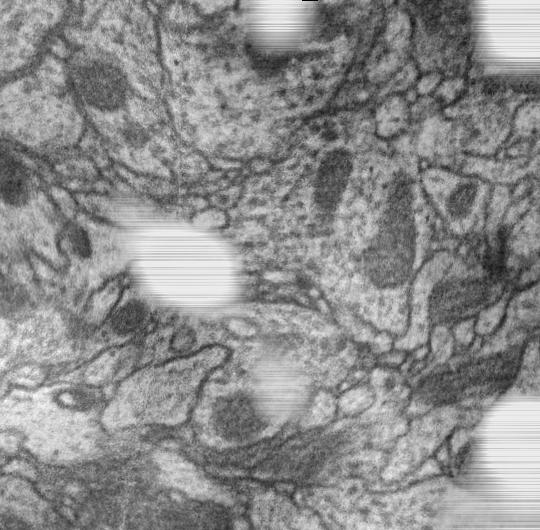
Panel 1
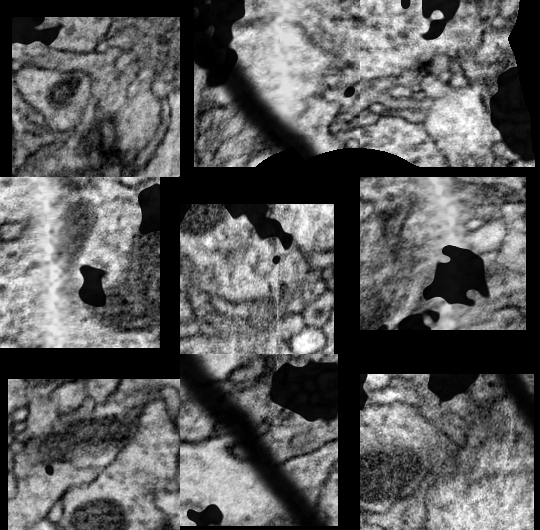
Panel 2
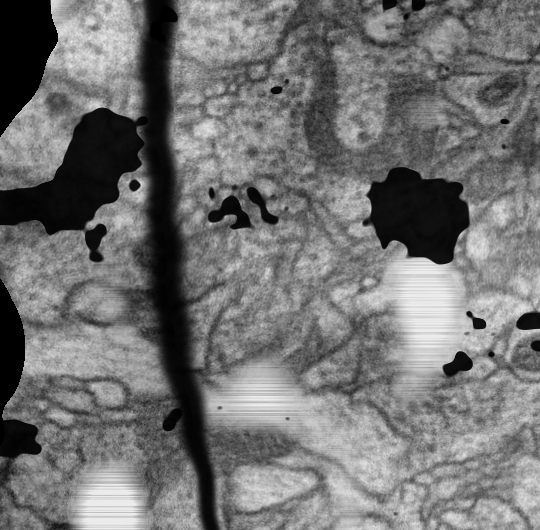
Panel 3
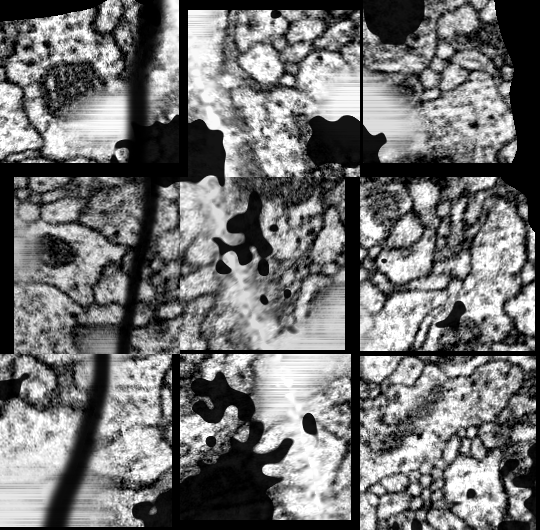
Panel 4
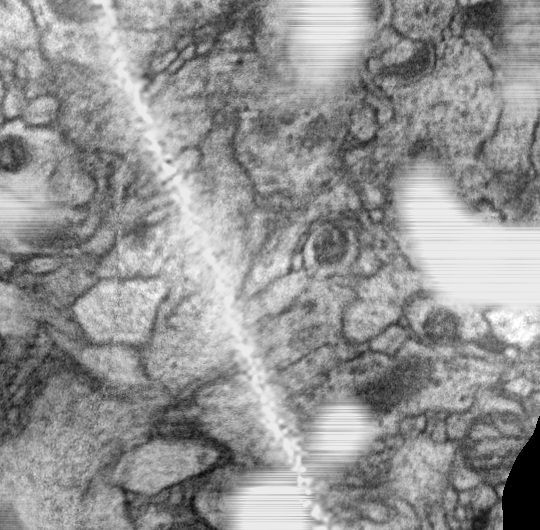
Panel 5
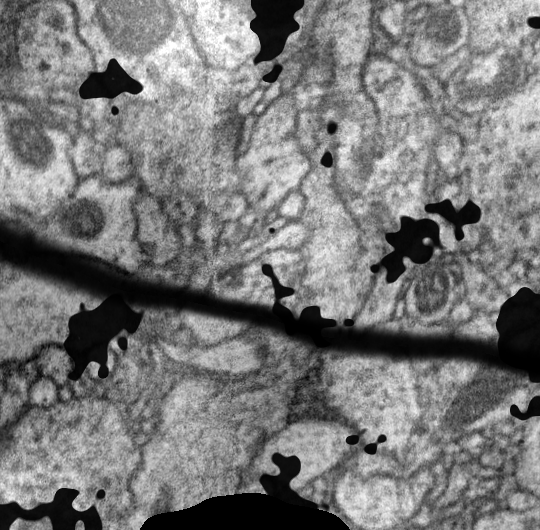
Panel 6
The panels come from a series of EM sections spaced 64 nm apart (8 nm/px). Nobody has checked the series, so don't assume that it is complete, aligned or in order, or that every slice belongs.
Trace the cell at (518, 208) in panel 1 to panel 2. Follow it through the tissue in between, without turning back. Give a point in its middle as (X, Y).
(111, 104)

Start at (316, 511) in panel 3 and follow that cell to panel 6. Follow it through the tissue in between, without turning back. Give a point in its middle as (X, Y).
(491, 375)

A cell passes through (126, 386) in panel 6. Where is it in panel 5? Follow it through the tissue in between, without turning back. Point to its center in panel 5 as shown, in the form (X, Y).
(14, 350)

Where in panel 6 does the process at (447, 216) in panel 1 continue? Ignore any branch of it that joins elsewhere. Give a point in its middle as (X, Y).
(473, 89)

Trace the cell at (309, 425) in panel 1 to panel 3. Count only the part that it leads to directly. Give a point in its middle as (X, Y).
(342, 294)

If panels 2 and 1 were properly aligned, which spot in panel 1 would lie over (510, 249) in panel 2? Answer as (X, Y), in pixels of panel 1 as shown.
(366, 418)

